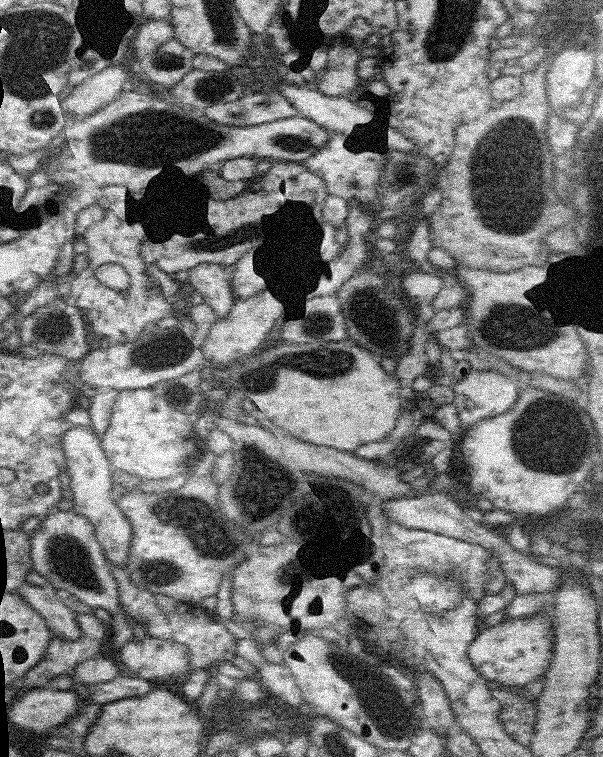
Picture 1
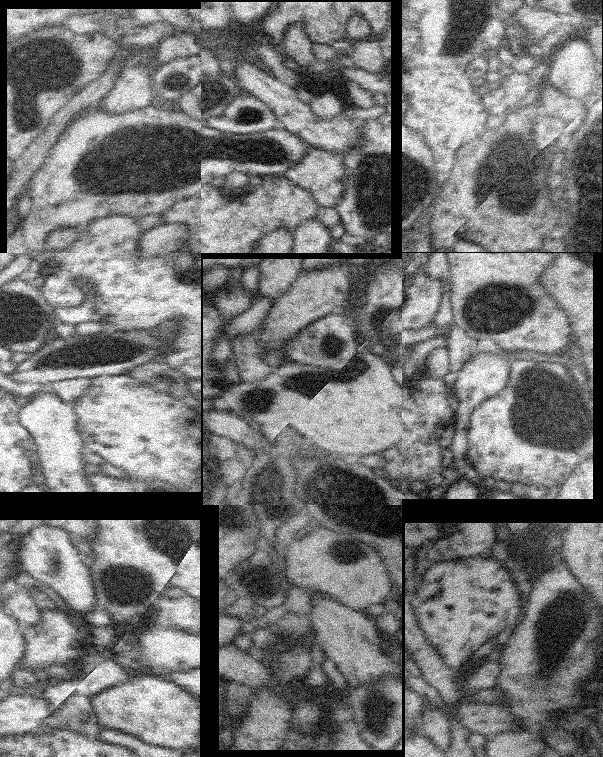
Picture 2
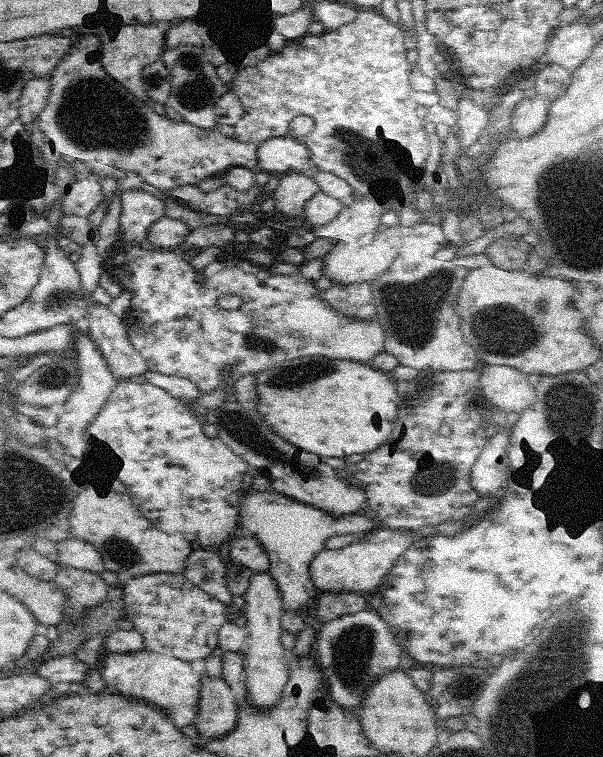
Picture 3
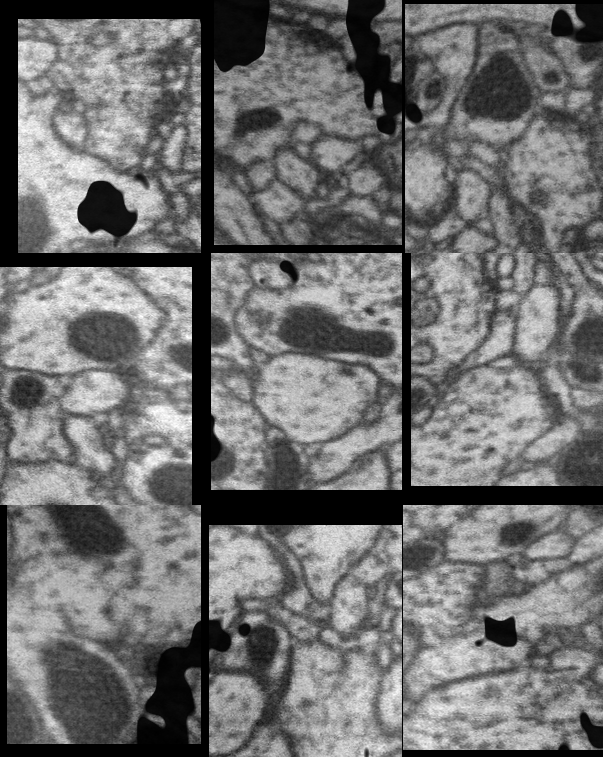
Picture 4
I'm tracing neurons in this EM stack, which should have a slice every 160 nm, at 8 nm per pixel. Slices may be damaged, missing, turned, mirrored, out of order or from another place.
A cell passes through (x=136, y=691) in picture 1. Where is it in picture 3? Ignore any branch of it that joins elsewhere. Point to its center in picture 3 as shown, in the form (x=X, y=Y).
(x=67, y=669)

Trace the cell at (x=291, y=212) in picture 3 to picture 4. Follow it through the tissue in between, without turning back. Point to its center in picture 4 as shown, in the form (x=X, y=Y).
(x=301, y=175)

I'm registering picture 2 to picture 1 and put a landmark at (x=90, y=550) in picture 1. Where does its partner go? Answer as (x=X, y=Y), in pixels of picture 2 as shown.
(x=71, y=554)

